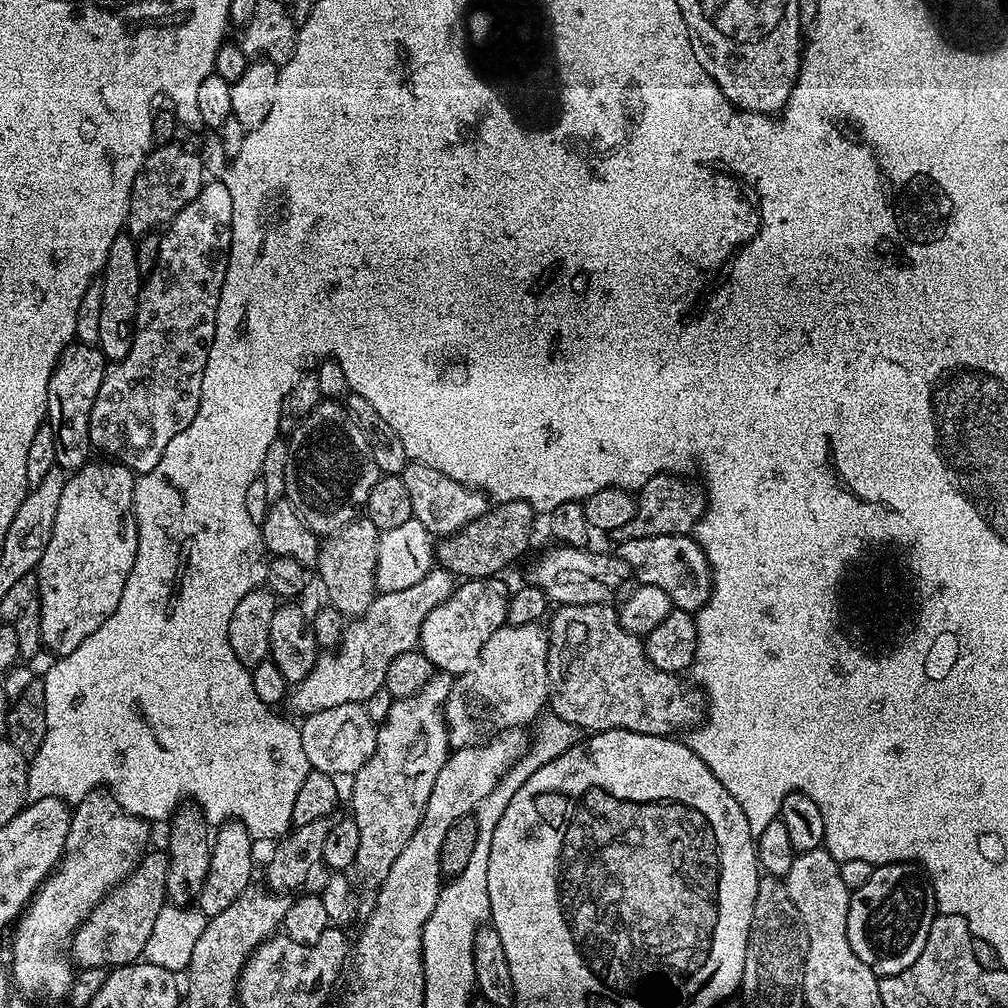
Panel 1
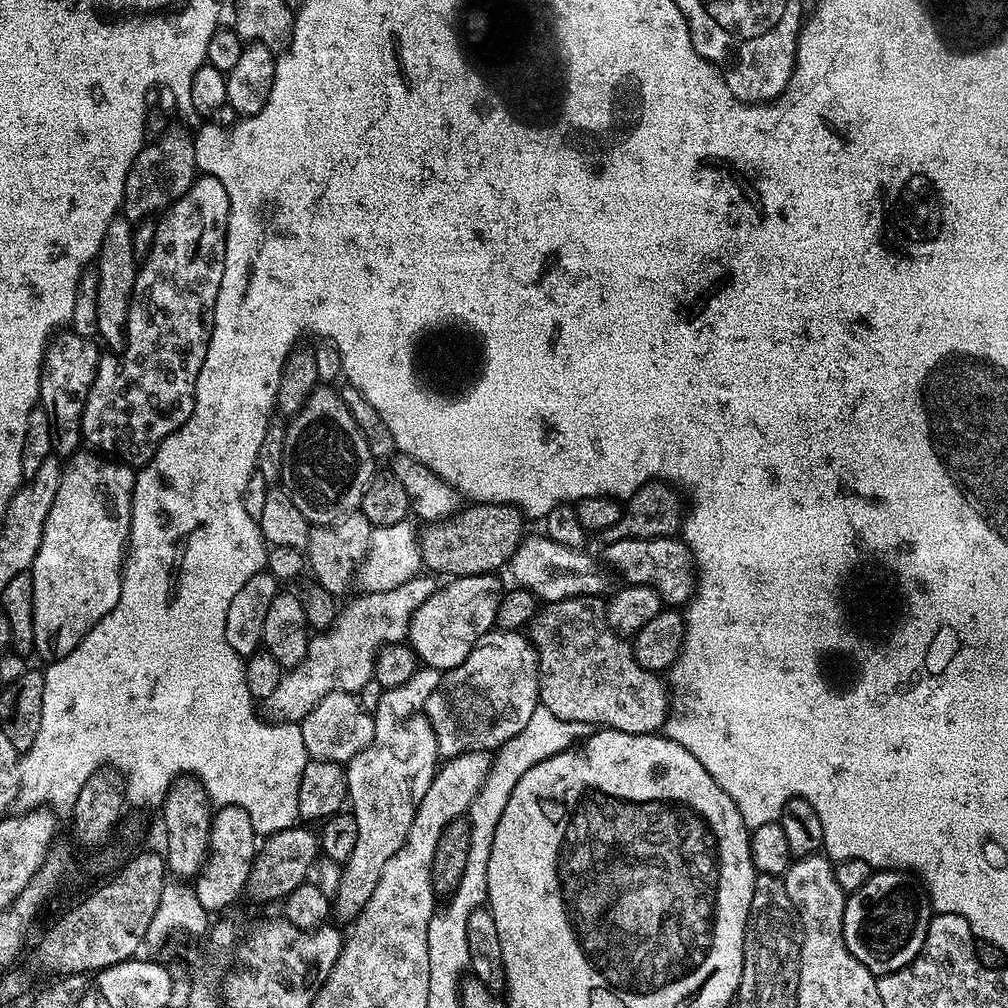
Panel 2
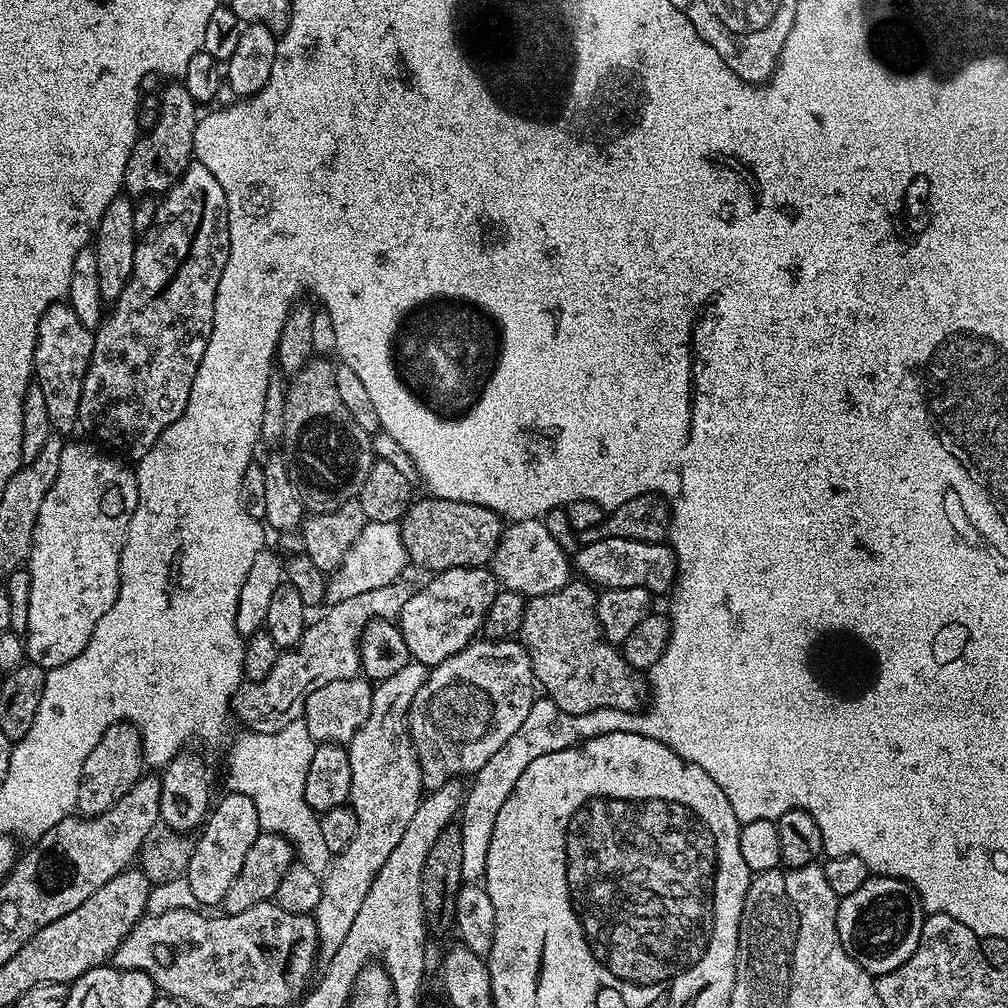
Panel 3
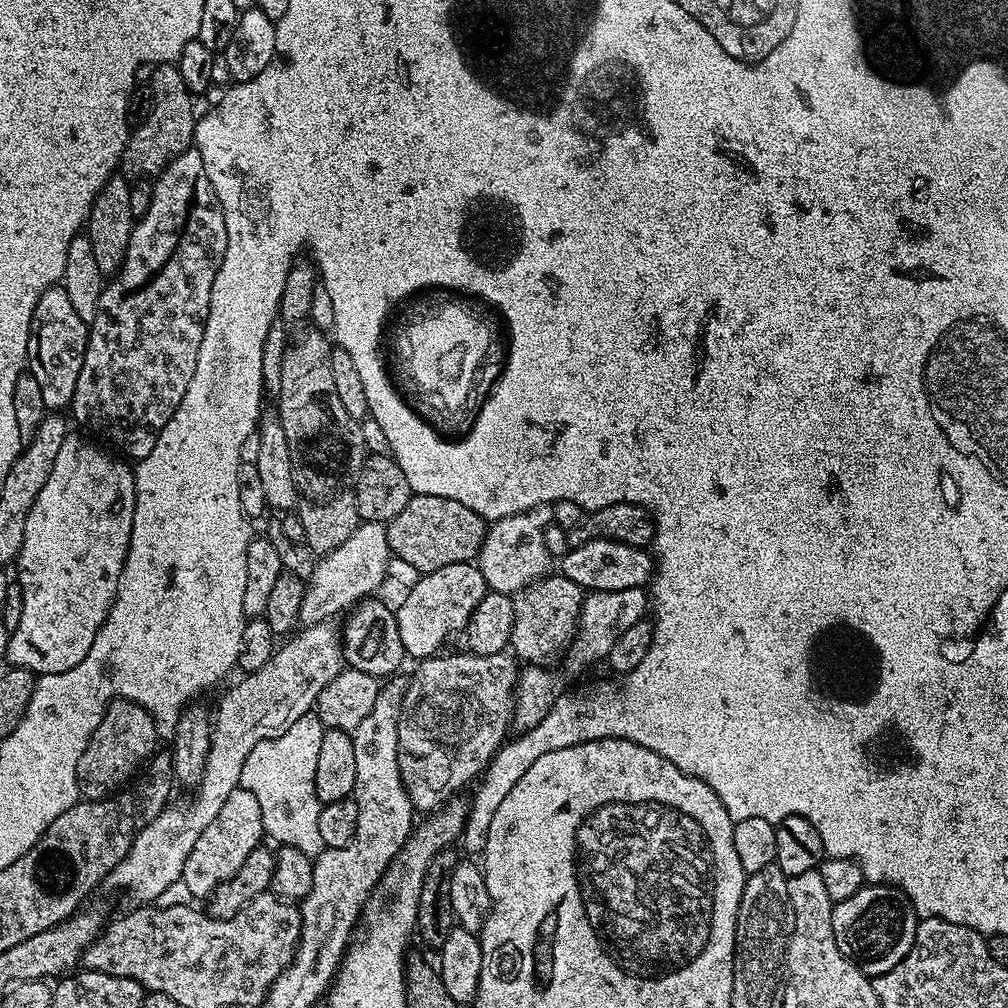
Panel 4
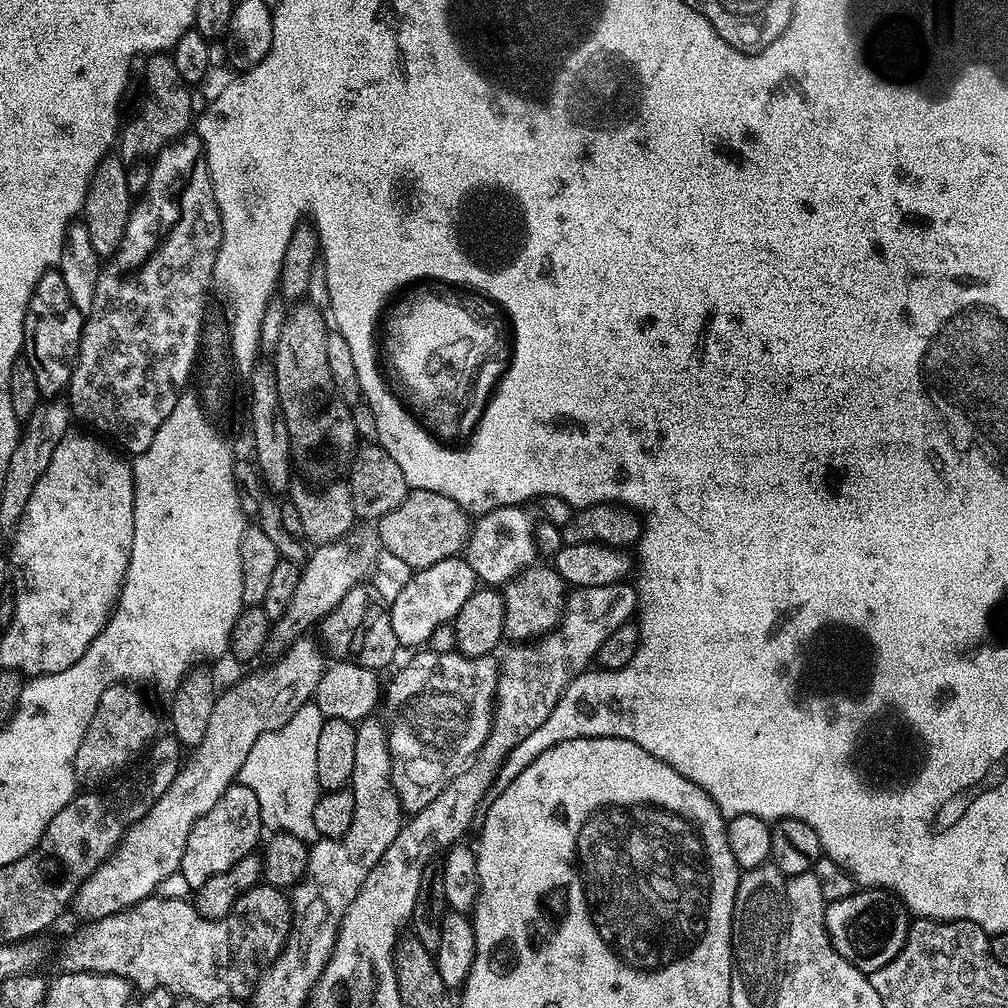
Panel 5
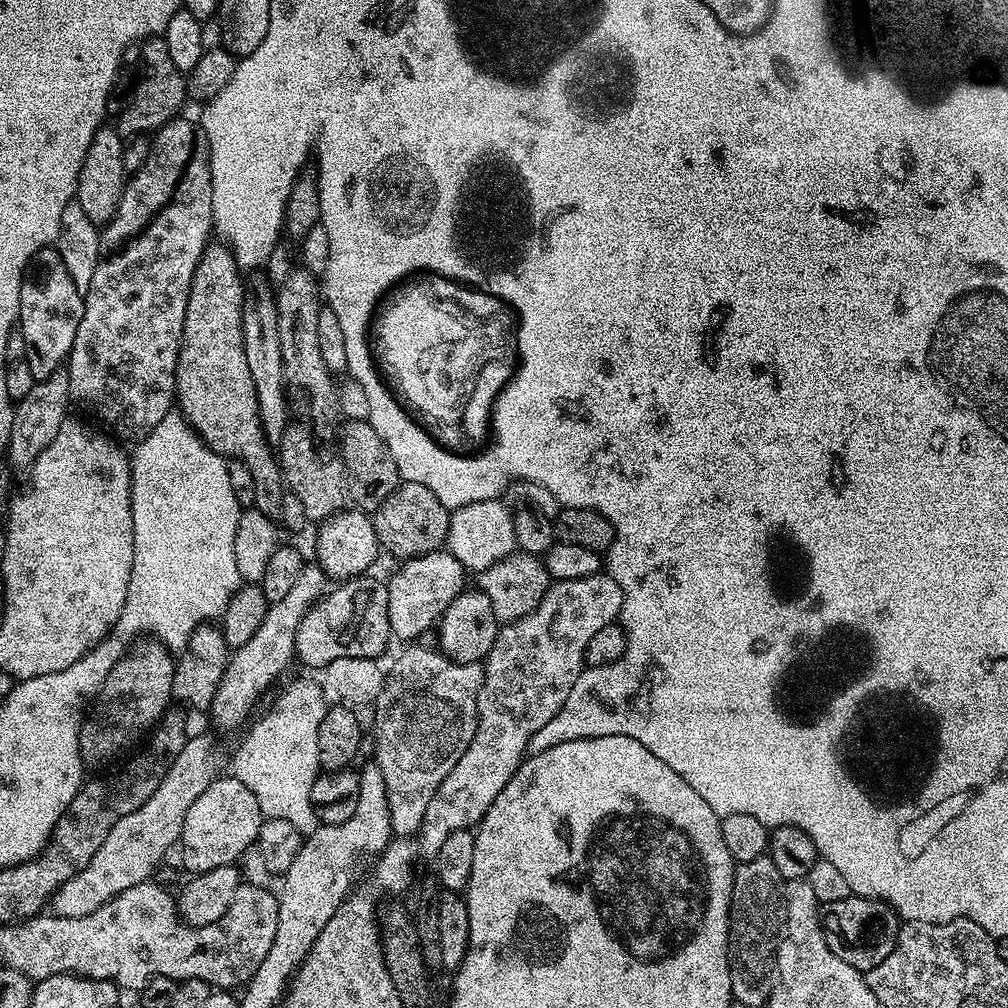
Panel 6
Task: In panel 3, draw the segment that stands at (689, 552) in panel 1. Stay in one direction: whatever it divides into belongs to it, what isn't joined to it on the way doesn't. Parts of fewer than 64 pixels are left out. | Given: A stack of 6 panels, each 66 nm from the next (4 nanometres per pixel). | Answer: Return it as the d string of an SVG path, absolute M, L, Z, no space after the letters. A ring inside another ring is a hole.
M602 538L598 542L580 544L574 553L574 568L587 583L600 590L609 588L641 588L653 594L671 593L676 583L676 553L667 543L651 544L630 538Z

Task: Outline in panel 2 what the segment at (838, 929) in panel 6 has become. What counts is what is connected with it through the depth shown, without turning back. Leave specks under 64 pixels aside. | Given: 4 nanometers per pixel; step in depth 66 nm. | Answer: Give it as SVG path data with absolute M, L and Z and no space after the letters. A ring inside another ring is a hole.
M899 870L873 871L866 886L844 901L846 946L873 974L896 972L922 950L933 915L928 894L917 877Z

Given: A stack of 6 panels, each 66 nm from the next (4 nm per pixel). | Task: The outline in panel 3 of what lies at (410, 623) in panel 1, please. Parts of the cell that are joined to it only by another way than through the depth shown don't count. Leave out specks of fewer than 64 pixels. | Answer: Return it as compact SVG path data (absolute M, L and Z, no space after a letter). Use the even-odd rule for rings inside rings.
M397 582L390 586L378 586L378 590L366 590L366 594L357 594L354 598L346 598L342 602L331 605L321 620L316 620L307 625L300 641L295 648L281 651L278 662L274 662L274 670L266 674L266 678L255 682L248 682L241 687L240 691L232 697L232 712L245 725L249 732L280 732L286 726L290 726L295 720L304 715L306 698L318 690L318 686L326 686L326 682L335 680L349 680L360 676L360 639L366 630L366 626L377 618L392 618L406 606L406 602L412 596L413 589L407 588L404 582Z

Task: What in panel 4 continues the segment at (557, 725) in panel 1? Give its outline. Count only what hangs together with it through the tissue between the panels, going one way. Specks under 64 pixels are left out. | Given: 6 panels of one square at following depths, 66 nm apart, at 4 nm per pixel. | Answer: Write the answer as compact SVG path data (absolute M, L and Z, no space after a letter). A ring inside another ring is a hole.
M544 720L538 722L538 726L527 729L523 736L524 740L516 740L513 744L508 742L500 748L482 773L482 779L479 781L480 789L470 796L468 821L462 837L462 845L464 844L465 850L468 851L465 853L483 853L486 846L486 834L490 834L490 818L494 818L494 810L498 810L502 798L506 798L506 794L510 794L514 782L518 782L518 778L522 778L522 774L526 774L526 770L530 770L530 766L534 766L534 762L538 758L542 758L542 754L550 754L550 750L562 750L566 746L576 744L572 740L552 740L552 732L544 732Z

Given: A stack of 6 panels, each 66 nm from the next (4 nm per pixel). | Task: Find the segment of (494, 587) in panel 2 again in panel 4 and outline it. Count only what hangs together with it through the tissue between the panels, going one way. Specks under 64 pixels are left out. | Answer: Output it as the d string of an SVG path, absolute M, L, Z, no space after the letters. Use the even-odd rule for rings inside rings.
M475 563L442 566L442 570L425 572L420 580L404 596L400 608L395 609L398 634L409 657L427 658L437 655L447 642L448 636L463 633L468 626L472 611L482 602L486 585Z

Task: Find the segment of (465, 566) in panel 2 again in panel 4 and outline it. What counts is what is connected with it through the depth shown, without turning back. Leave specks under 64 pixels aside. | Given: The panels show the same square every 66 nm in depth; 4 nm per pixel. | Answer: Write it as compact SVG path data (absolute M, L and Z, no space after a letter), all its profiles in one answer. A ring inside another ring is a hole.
M413 494L393 520L387 521L388 545L393 557L409 564L416 574L442 570L442 566L475 561L484 541L486 522L470 506L454 502L452 496Z

